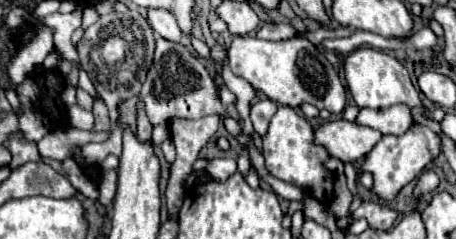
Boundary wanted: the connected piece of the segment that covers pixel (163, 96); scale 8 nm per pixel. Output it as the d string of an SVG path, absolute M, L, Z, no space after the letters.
M162 36L156 38L154 60L152 60L148 76L142 84L140 96L144 100L146 116L152 122L152 126L166 124L172 118L198 120L208 114L220 114L230 136L236 136L238 132L242 132L242 126L238 124L238 120L232 120L230 116L226 116L226 108L220 102L220 98L216 96L216 84L214 84L210 72L206 70L206 66L202 64L202 60L188 46L164 40Z

